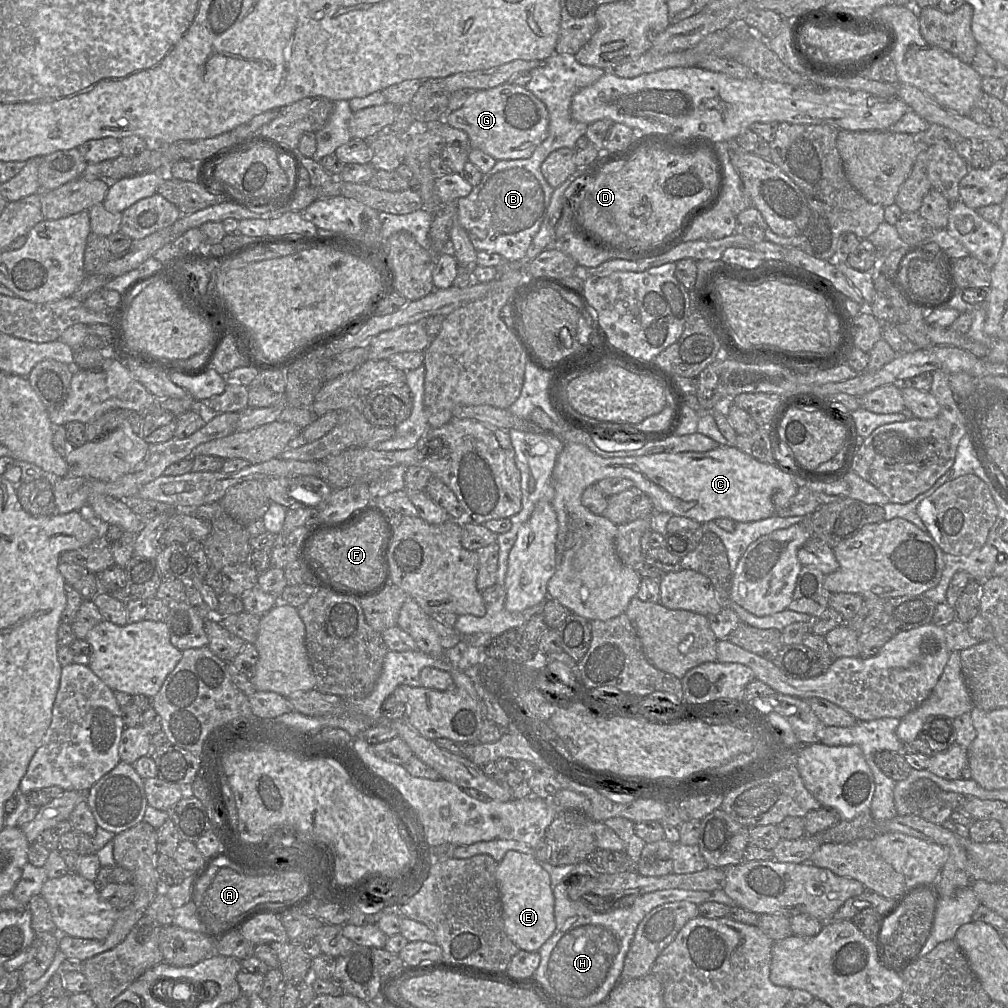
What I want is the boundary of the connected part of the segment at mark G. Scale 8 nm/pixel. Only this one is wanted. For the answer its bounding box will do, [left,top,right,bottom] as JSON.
[444,82,549,160]

